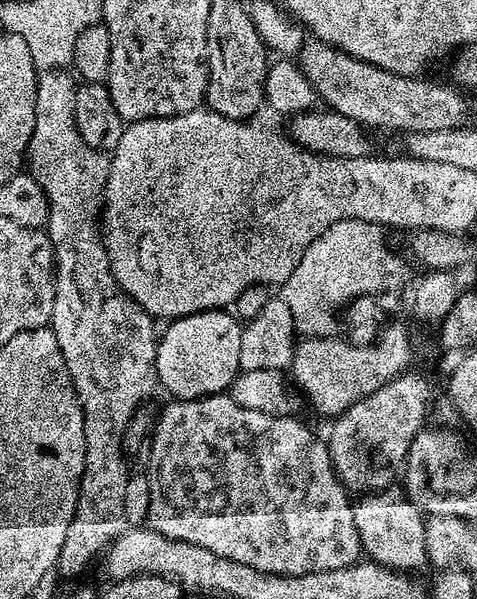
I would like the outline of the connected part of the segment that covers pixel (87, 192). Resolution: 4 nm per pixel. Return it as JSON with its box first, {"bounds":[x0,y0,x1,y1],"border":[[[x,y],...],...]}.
{"bounds":[26,69,158,575],"border":[[[53,69],[51,71],[40,71],[36,81],[36,96],[34,97],[34,127],[30,133],[30,141],[26,152],[26,167],[34,177],[34,181],[38,183],[42,189],[42,193],[48,202],[48,222],[46,224],[46,234],[48,240],[52,242],[54,248],[54,278],[56,281],[56,296],[54,297],[54,305],[52,306],[52,321],[50,330],[54,333],[54,337],[58,341],[58,349],[62,353],[62,361],[68,370],[70,381],[76,390],[76,396],[80,402],[80,411],[84,415],[84,440],[86,441],[86,461],[82,469],[82,477],[80,478],[80,488],[78,489],[78,501],[74,509],[74,517],[70,521],[70,529],[66,529],[66,541],[62,541],[62,553],[58,564],[58,571],[64,575],[80,575],[96,558],[103,556],[108,548],[112,546],[113,541],[120,536],[126,529],[124,521],[124,510],[122,509],[122,497],[126,493],[126,481],[130,474],[130,468],[124,464],[124,451],[126,452],[126,436],[128,434],[128,426],[132,423],[132,418],[138,413],[140,402],[151,393],[157,390],[158,380],[156,378],[156,345],[158,342],[158,327],[152,316],[146,314],[139,305],[132,302],[127,295],[121,291],[120,286],[114,281],[112,272],[108,270],[108,259],[104,255],[104,244],[102,242],[101,232],[98,230],[98,216],[102,211],[102,196],[104,186],[108,180],[108,164],[105,152],[86,145],[86,141],[82,141],[82,137],[76,128],[76,118],[74,117],[74,101],[76,100],[77,80],[64,69]]]}

